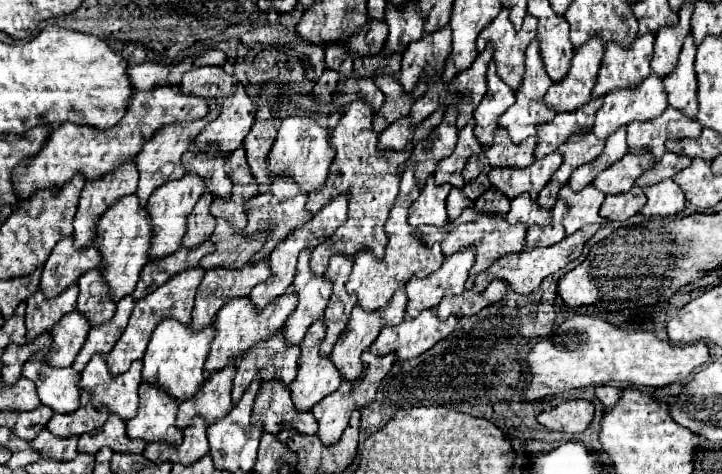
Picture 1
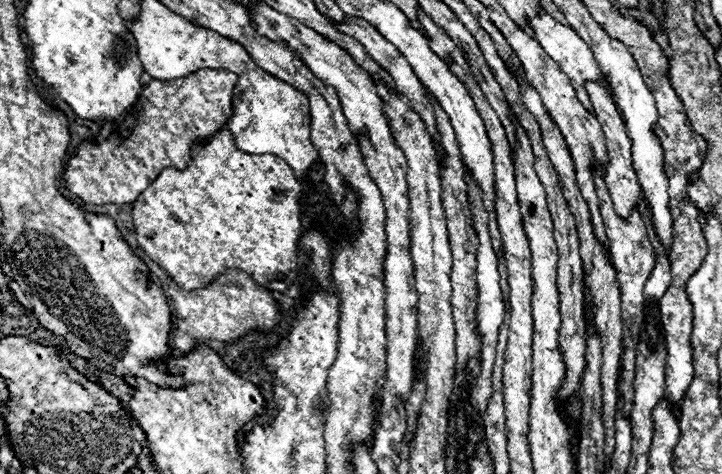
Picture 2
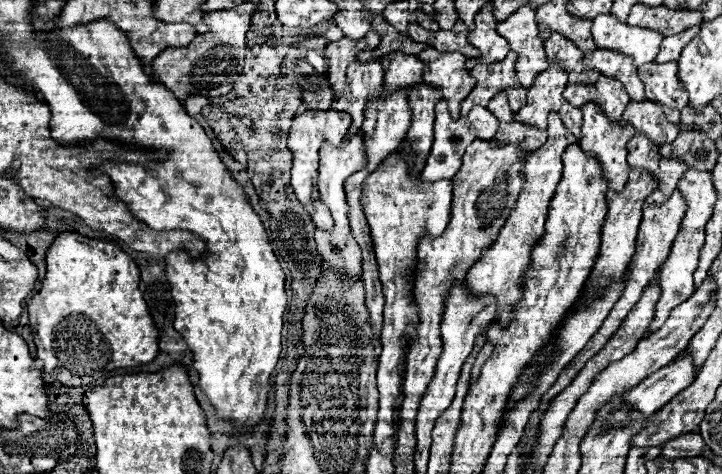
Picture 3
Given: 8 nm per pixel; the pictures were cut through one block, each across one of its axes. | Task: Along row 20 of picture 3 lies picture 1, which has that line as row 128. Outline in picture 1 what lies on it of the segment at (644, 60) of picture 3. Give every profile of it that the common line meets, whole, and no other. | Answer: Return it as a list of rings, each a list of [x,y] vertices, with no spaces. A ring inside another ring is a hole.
[[[650,74],[638,88],[628,88],[628,90],[614,90],[608,96],[604,96],[604,104],[602,108],[596,112],[596,122],[594,122],[594,134],[598,140],[606,140],[612,132],[616,132],[616,128],[628,126],[632,120],[654,120],[656,116],[660,116],[666,110],[666,92],[664,92],[664,84],[662,78],[658,78],[656,74]]]

